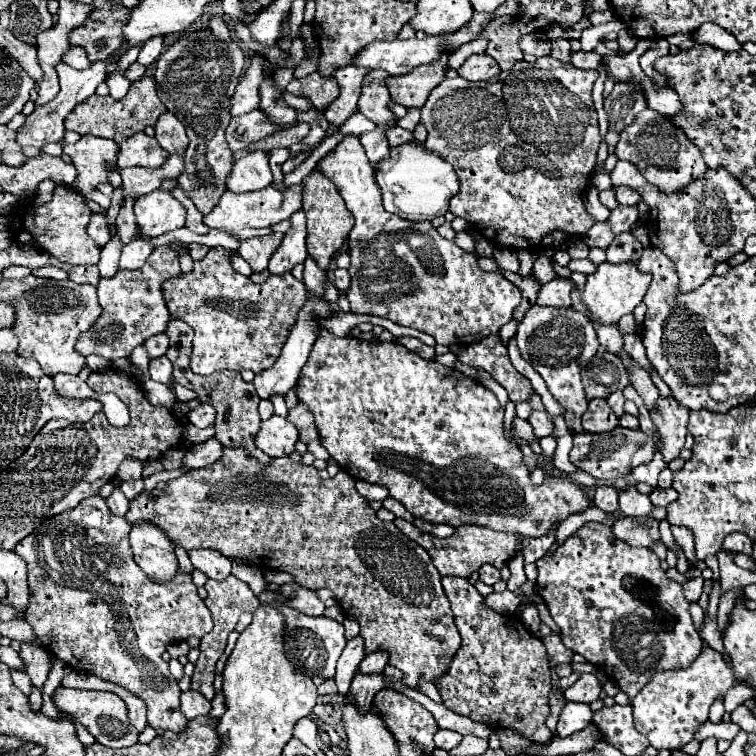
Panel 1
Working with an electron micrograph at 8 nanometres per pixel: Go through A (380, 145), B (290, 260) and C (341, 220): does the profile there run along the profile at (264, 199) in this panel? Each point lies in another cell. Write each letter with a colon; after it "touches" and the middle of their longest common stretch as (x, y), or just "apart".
A: apart
B: touches (294, 212)
C: touches (302, 195)

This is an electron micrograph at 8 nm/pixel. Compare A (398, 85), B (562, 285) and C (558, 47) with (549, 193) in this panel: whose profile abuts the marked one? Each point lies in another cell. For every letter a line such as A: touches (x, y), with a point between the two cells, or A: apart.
A: touches (430, 92)
B: apart
C: touches (559, 60)

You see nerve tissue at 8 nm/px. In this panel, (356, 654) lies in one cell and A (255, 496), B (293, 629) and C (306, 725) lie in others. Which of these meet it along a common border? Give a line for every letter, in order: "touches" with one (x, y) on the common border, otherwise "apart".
A: touches (363, 643)
B: touches (338, 658)
C: apart

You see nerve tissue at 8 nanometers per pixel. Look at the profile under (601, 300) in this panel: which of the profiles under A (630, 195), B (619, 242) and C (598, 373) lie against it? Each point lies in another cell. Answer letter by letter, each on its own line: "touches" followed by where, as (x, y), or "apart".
A: apart
B: touches (620, 263)
C: apart

